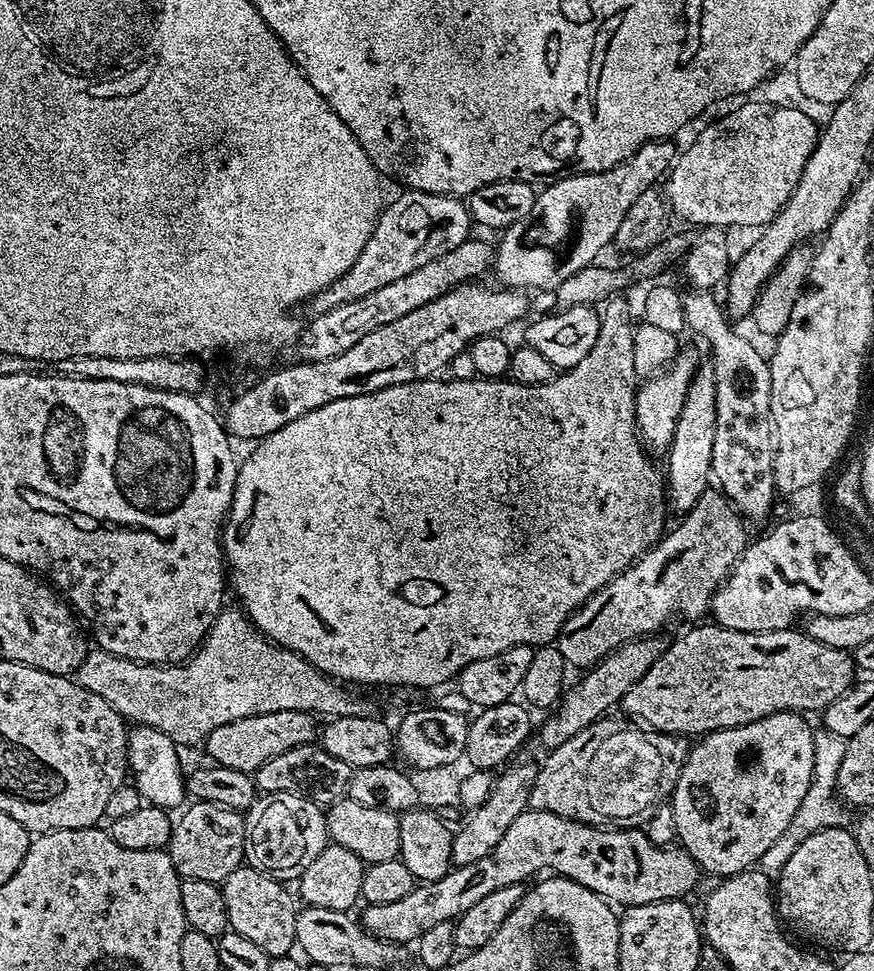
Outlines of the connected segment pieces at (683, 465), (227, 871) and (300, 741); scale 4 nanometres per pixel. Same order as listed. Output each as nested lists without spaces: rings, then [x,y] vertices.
[[[704,358],[697,363],[695,376],[687,388],[682,412],[676,420],[674,438],[666,453],[668,466],[664,468],[665,499],[669,511],[676,512],[678,516],[688,513],[709,489],[716,416],[714,366],[711,359]]]
[[[199,802],[189,803],[180,814],[180,820],[178,816],[173,823],[172,836],[166,845],[176,872],[186,880],[223,885],[224,880],[245,863],[243,815],[232,808],[223,808],[221,804]]]
[[[278,710],[270,714],[258,714],[250,718],[238,718],[238,722],[226,722],[208,735],[206,749],[213,765],[255,774],[262,762],[270,762],[277,754],[286,754],[294,746],[313,743],[318,736],[317,717],[310,712]]]

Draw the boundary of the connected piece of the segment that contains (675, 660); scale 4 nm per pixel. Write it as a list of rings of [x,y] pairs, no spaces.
[[[715,622],[707,623],[689,627],[692,629],[685,636],[676,641],[673,639],[662,658],[658,658],[658,662],[642,674],[642,679],[626,690],[622,701],[625,717],[661,734],[700,738],[723,728],[737,728],[761,720],[775,712],[819,713],[854,683],[854,664],[849,653],[814,642],[803,631],[739,632],[721,628]]]

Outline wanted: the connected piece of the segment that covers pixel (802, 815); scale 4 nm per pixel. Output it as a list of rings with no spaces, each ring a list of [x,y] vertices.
[[[823,730],[813,731],[812,737],[814,738],[814,770],[810,789],[806,790],[806,795],[790,820],[790,825],[786,826],[781,837],[772,843],[770,850],[762,854],[758,865],[758,871],[769,878],[779,877],[782,866],[790,860],[791,855],[798,850],[798,846],[806,838],[821,832],[822,829],[843,827],[847,823],[845,807],[836,794],[838,768],[842,764],[842,754],[846,754],[845,737],[835,736],[834,733]]]

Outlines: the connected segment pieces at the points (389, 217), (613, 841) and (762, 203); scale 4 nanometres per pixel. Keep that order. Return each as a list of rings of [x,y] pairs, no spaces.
[[[404,190],[401,193],[376,219],[370,242],[366,242],[362,254],[358,254],[358,262],[354,262],[354,266],[350,266],[350,270],[346,270],[346,274],[342,274],[342,278],[334,281],[329,288],[322,289],[307,301],[306,308],[309,308],[312,316],[321,316],[326,314],[326,310],[366,298],[366,294],[374,294],[374,290],[382,290],[382,286],[390,286],[390,282],[398,282],[398,278],[414,274],[418,266],[434,262],[442,254],[454,250],[454,246],[462,246],[462,242],[469,239],[468,228],[471,229],[473,223],[463,199],[439,196],[433,192]]]
[[[526,810],[514,818],[510,830],[486,854],[486,858],[478,858],[478,862],[470,862],[470,866],[453,867],[442,878],[413,886],[406,898],[389,905],[374,906],[364,904],[360,913],[361,926],[376,940],[389,940],[391,944],[408,946],[408,943],[419,941],[426,930],[447,920],[455,922],[459,916],[466,914],[470,906],[475,906],[486,894],[494,894],[494,890],[502,890],[502,886],[514,886],[531,881],[535,872],[549,868],[549,873],[565,880],[573,880],[586,890],[598,894],[616,906],[633,908],[643,904],[653,904],[663,900],[678,900],[687,897],[687,892],[699,882],[702,869],[694,862],[694,858],[682,846],[659,846],[648,840],[648,833],[634,828],[593,828],[591,824],[583,824],[577,820],[567,820],[558,814]]]
[[[752,101],[740,103],[733,112],[706,125],[697,134],[696,141],[677,155],[663,181],[662,191],[669,209],[692,224],[713,224],[719,230],[769,224],[780,213],[790,194],[794,194],[802,178],[802,170],[816,145],[818,124],[816,128],[815,122],[803,112],[803,107],[787,108]]]

